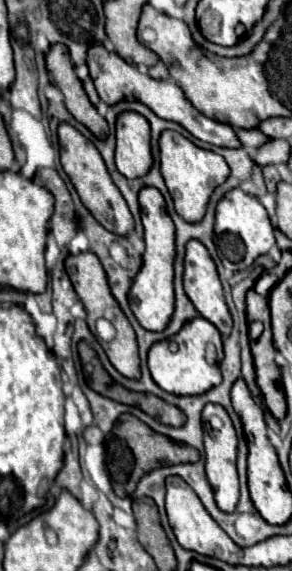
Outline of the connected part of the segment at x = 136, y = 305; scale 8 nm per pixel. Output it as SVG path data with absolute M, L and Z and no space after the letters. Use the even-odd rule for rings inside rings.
M143 187L139 191L141 221L145 229L145 253L139 273L129 289L129 305L137 321L149 331L163 331L175 309L173 291L173 259L175 259L175 225L165 209L165 199L155 187Z

